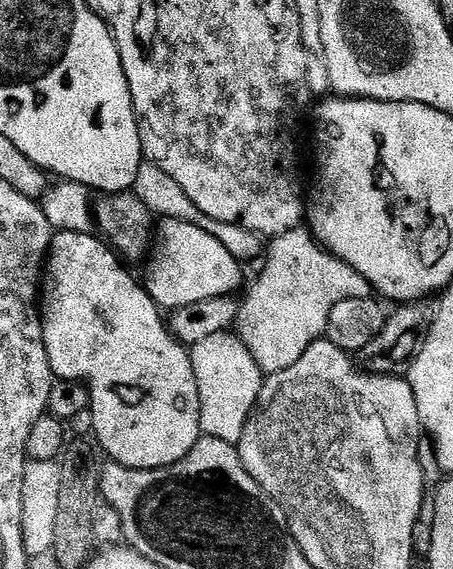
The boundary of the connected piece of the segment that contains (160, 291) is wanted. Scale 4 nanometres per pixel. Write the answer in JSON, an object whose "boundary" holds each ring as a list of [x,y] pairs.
{"boundary":[[[164,219],[160,224],[163,225],[154,229],[151,251],[145,260],[145,287],[160,309],[193,306],[211,298],[238,293],[238,288],[244,287],[240,260],[233,258],[213,234],[205,234],[201,226],[180,220]]]}

